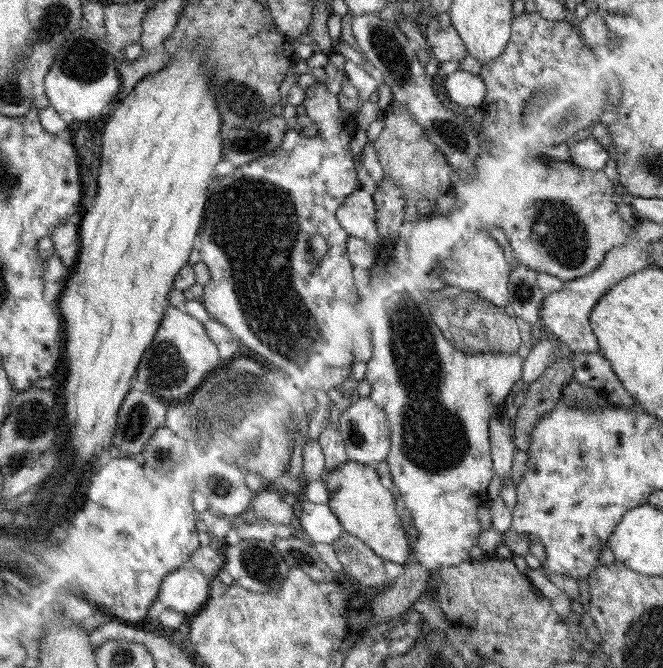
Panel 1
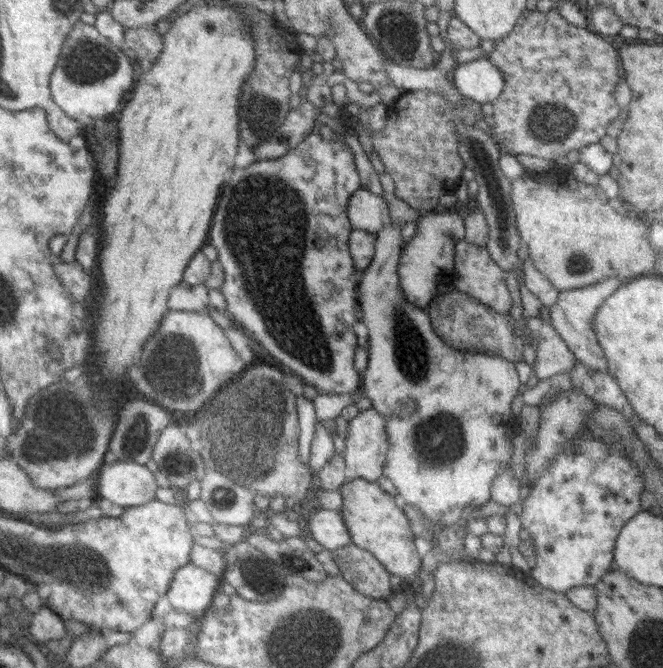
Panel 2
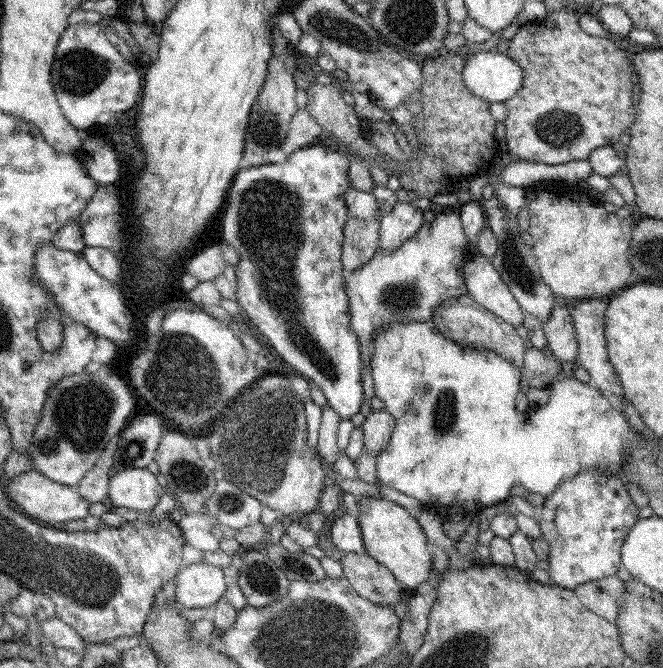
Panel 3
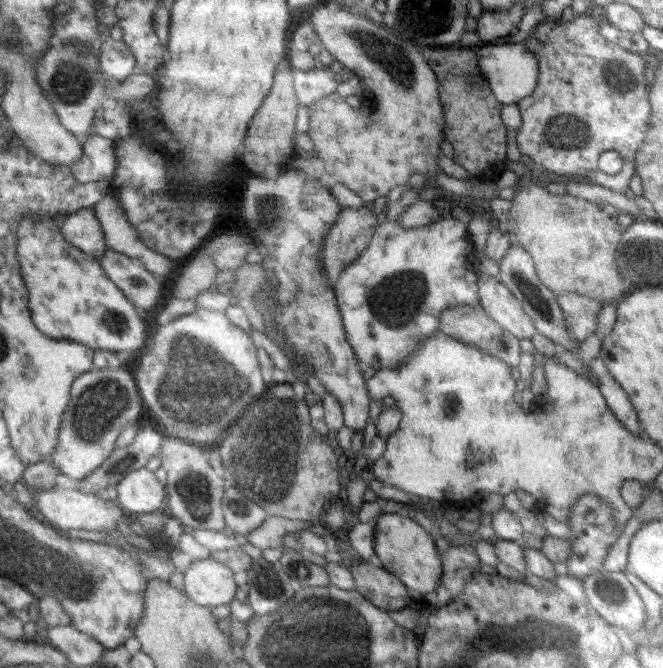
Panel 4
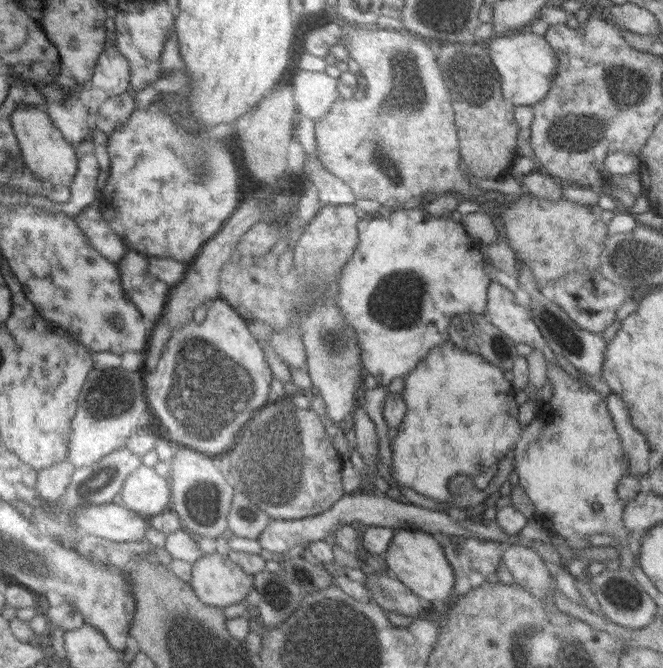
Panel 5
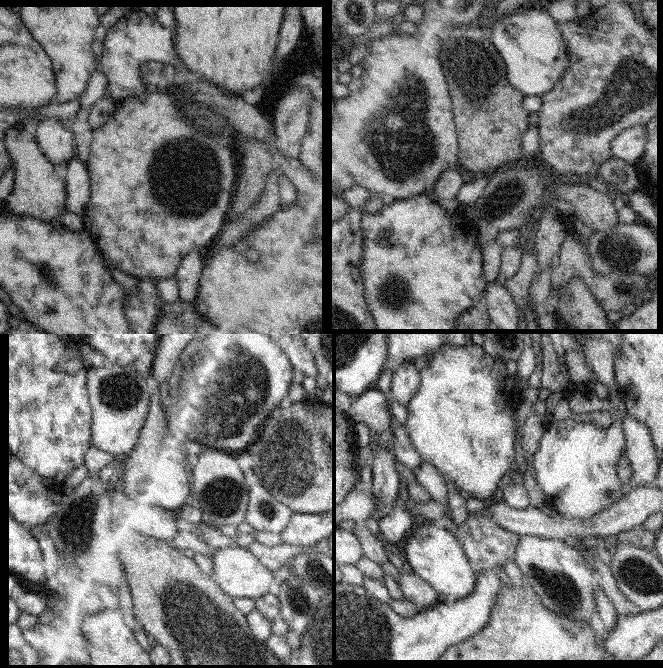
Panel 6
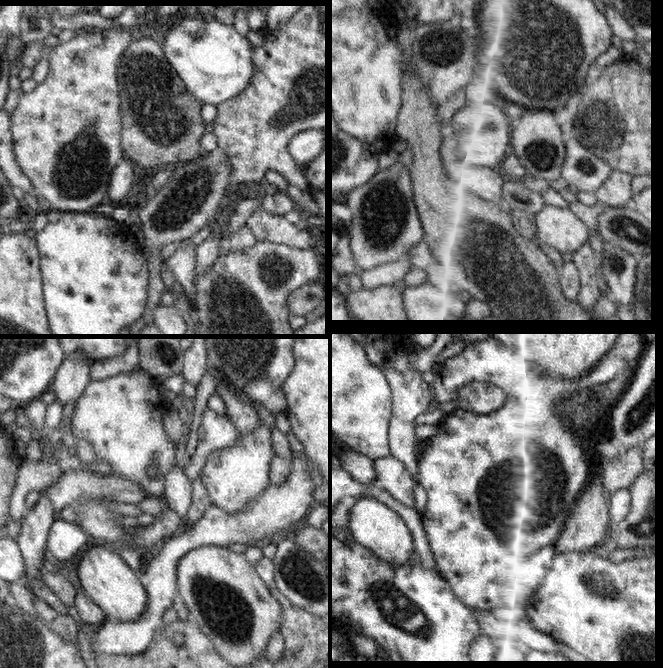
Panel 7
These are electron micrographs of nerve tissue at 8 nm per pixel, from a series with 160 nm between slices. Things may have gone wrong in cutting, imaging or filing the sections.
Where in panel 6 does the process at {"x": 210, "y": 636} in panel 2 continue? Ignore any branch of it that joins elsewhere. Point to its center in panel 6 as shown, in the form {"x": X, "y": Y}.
{"x": 354, "y": 651}

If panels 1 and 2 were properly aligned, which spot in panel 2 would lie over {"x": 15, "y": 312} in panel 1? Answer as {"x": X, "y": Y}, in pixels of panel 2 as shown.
{"x": 19, "y": 308}

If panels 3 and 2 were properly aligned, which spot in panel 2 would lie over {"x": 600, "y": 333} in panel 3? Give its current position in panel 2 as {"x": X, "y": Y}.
{"x": 600, "y": 333}

